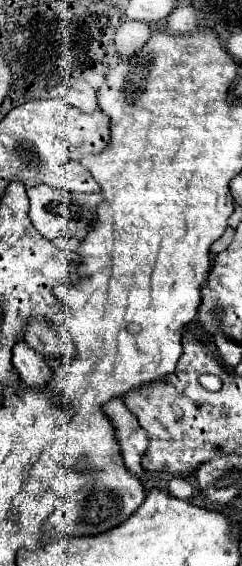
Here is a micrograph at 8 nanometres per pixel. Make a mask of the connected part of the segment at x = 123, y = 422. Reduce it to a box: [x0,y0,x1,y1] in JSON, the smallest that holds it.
[101,399,149,475]

